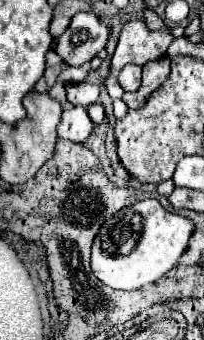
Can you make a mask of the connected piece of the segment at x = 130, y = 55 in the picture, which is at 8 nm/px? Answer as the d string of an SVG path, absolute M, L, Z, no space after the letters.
M142 20L126 22L114 56L110 60L112 70L122 70L126 64L138 64L144 66L150 60L158 60L166 56L166 50L170 42L174 40L170 30L148 30Z

